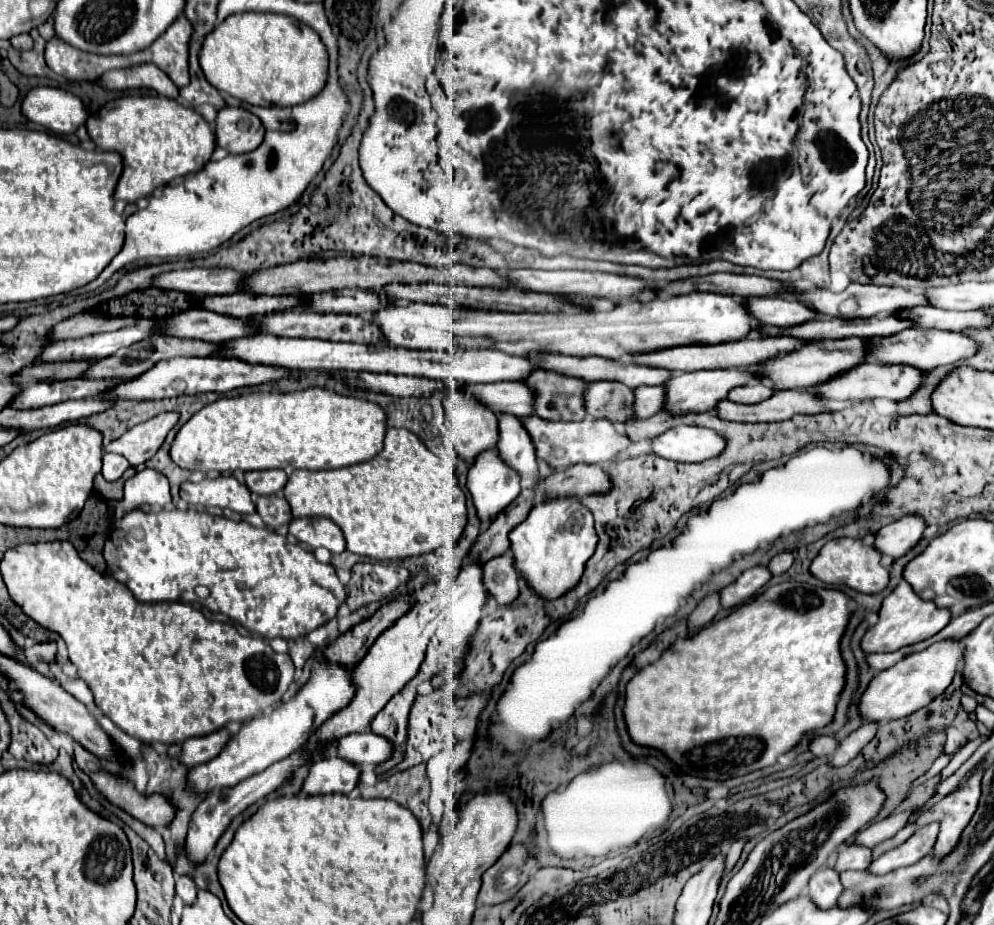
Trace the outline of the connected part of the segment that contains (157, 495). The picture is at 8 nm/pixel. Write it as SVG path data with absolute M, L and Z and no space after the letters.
M142 469L124 483L124 497L112 505L118 517L138 509L140 505L166 505L170 503L170 487L166 475L160 471Z

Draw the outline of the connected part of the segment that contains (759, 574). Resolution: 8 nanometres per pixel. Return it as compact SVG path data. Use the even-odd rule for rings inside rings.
M756 565L752 569L746 569L740 573L738 579L734 579L730 585L722 589L722 605L726 609L732 609L740 603L746 603L750 597L754 597L768 581L772 579L772 573L768 571L768 565Z

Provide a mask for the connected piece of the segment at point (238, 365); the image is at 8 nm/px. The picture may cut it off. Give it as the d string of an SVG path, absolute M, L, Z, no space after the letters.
M176 357L168 361L156 363L152 371L146 371L140 377L122 381L120 385L108 389L104 393L104 399L112 401L154 401L154 399L164 399L168 397L178 397L178 395L196 395L202 391L230 391L236 387L246 387L246 385L260 385L266 381L274 381L286 375L300 375L298 371L288 371L282 367L268 367L268 365L250 365L238 359L224 359L224 357Z

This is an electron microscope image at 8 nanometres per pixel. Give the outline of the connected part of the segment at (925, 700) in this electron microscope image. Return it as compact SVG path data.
M940 641L930 645L928 649L904 657L900 663L896 663L890 669L880 671L866 687L866 691L860 697L858 713L864 721L872 723L888 723L892 719L908 717L910 713L926 707L932 699L944 693L944 689L952 683L958 663L964 659L964 645L960 641Z

